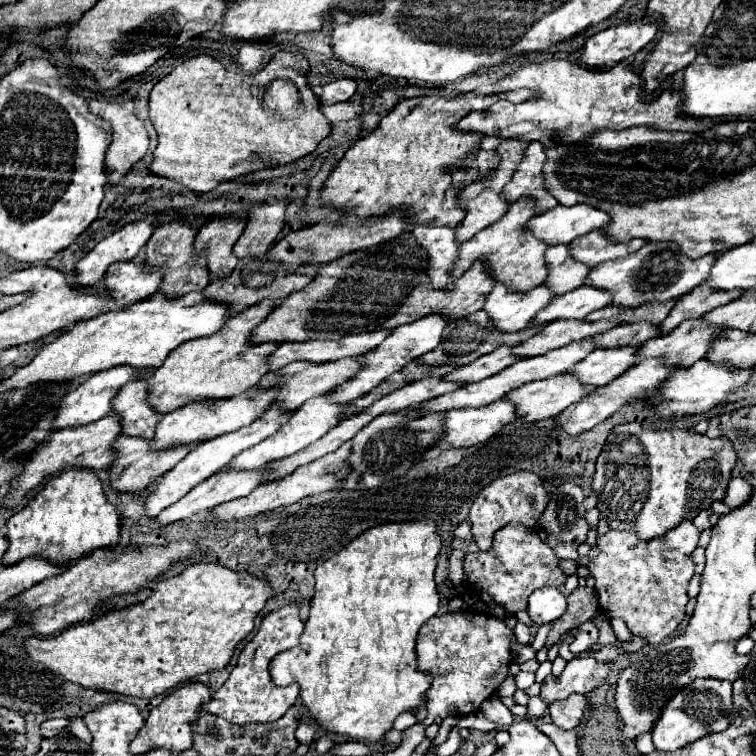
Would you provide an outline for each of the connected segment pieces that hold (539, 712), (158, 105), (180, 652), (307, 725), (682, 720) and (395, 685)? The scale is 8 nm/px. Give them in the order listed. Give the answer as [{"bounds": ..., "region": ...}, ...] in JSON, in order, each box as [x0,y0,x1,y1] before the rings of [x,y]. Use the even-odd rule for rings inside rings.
[{"bounds":[527,696,547,718],"region":[[[533,696],[533,698],[529,698],[527,708],[529,708],[529,716],[537,718],[537,716],[543,716],[545,714],[547,704],[545,704],[545,700],[541,700],[541,696]]]},{"bounds":[149,50,331,192],"region":[[[291,50],[277,52],[269,60],[269,64],[263,66],[255,74],[249,74],[243,70],[229,72],[219,60],[215,60],[209,54],[193,56],[185,60],[183,64],[175,66],[171,74],[167,74],[163,80],[159,80],[153,86],[151,98],[149,98],[149,116],[155,116],[155,130],[159,136],[153,162],[149,164],[149,172],[171,178],[193,192],[209,192],[223,180],[231,180],[265,166],[287,164],[305,154],[311,154],[317,148],[317,144],[329,134],[331,124],[321,114],[317,96],[311,92],[311,88],[307,88],[307,80],[305,80],[307,68],[309,68],[309,62],[303,58],[303,54],[291,52]],[[277,78],[287,78],[299,88],[299,94],[305,106],[301,116],[295,116],[289,120],[289,118],[275,116],[275,112],[263,108],[265,88],[269,86],[269,82]]]},{"bounds":[25,564,271,698],"region":[[[193,564],[181,574],[161,580],[155,594],[145,602],[107,612],[89,622],[73,624],[55,636],[25,638],[25,650],[33,662],[45,664],[45,668],[73,684],[93,690],[117,692],[123,696],[155,698],[203,672],[223,668],[233,656],[235,646],[253,630],[255,616],[261,612],[271,594],[271,586],[255,576],[241,580],[237,572],[225,566]]]},{"bounds":[297,720,317,744],"region":[[[301,720],[297,726],[297,740],[303,744],[311,744],[315,740],[315,730],[317,726],[313,724],[313,720]]]},{"bounds":[653,678,731,750],"region":[[[697,678],[693,684],[687,684],[665,704],[661,716],[653,724],[653,744],[655,750],[679,750],[687,742],[693,742],[709,732],[721,732],[731,722],[731,682],[713,680],[713,678]]]},{"bounds":[269,520,441,740],"region":[[[431,520],[389,522],[369,528],[369,532],[351,540],[315,570],[315,594],[299,648],[279,652],[269,670],[279,686],[299,684],[303,706],[325,730],[357,740],[381,740],[401,712],[419,706],[431,678],[417,670],[415,638],[419,628],[439,610],[439,594],[433,580],[439,548],[441,536]]]}]

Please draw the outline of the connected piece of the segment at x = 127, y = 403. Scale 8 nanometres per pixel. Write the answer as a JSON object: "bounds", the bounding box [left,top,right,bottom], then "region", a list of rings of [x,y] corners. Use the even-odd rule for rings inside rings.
{"bounds":[113,382,161,438],"region":[[[145,382],[125,384],[113,400],[113,410],[121,416],[121,432],[127,436],[153,438],[161,420],[161,412],[149,404],[149,388]]]}

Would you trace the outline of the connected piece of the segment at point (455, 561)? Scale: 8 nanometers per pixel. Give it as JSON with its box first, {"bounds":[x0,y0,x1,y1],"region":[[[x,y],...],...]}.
{"bounds":[449,550,465,588],"region":[[[453,550],[449,556],[449,580],[459,588],[465,580],[463,580],[463,568],[461,568],[461,560],[463,560],[463,552]]]}

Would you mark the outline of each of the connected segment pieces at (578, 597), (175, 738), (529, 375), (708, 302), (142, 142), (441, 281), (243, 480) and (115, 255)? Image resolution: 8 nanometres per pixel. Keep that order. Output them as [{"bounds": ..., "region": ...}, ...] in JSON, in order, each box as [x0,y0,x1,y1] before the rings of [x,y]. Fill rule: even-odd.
[{"bounds":[545,586,599,646],"region":[[[587,586],[575,588],[575,590],[569,594],[567,602],[569,602],[569,606],[567,606],[565,614],[555,620],[555,624],[553,624],[553,628],[551,628],[549,636],[547,636],[545,646],[553,646],[553,644],[559,640],[559,636],[555,636],[555,628],[561,630],[561,632],[567,632],[567,630],[577,628],[577,626],[581,626],[583,622],[595,618],[597,612],[599,612],[597,594],[595,594],[593,590],[589,590]]]},{"bounds":[129,682,211,754],"region":[[[193,682],[193,684],[185,684],[185,686],[177,688],[175,692],[165,696],[159,706],[155,706],[149,712],[149,718],[145,720],[145,726],[141,728],[141,732],[137,732],[135,740],[129,746],[131,752],[143,754],[143,752],[149,752],[153,748],[167,748],[173,754],[179,754],[179,752],[191,748],[193,746],[193,732],[191,732],[189,722],[197,720],[201,704],[205,704],[209,700],[211,700],[211,690],[201,682]]]},{"bounds":[421,336,597,412],"region":[[[587,336],[587,340],[575,340],[573,344],[567,344],[565,348],[555,348],[553,352],[547,352],[543,356],[535,356],[535,358],[523,358],[515,364],[511,364],[509,368],[501,370],[499,374],[495,376],[489,376],[481,382],[473,382],[473,384],[465,384],[463,388],[455,390],[455,392],[449,392],[449,394],[443,394],[443,396],[437,396],[425,404],[421,404],[421,408],[429,410],[429,412],[447,412],[447,410],[453,410],[453,408],[479,408],[479,406],[487,406],[491,404],[493,400],[499,400],[503,398],[505,394],[509,394],[511,390],[523,386],[523,384],[529,384],[529,382],[535,382],[535,380],[543,380],[543,378],[549,378],[549,376],[557,376],[557,374],[563,374],[567,372],[571,366],[575,366],[577,362],[581,362],[589,352],[593,352],[597,348],[593,336]]]},{"bounds":[661,282,741,334],"region":[[[705,282],[699,284],[697,288],[693,288],[693,292],[685,294],[685,296],[681,296],[677,300],[677,304],[671,310],[671,314],[661,322],[661,334],[669,334],[683,320],[701,318],[709,310],[729,304],[731,300],[739,298],[739,294],[741,294],[741,290],[713,292],[713,288],[709,288],[709,284],[705,284]]]},{"bounds":[89,98,149,184],"region":[[[93,98],[89,102],[89,110],[97,116],[101,116],[103,120],[107,120],[111,126],[113,126],[113,142],[107,150],[107,158],[105,158],[105,166],[107,166],[107,172],[109,172],[109,184],[117,184],[121,180],[121,176],[125,172],[129,172],[129,168],[139,162],[145,154],[147,154],[147,148],[149,148],[149,134],[145,130],[145,124],[143,120],[139,120],[131,110],[127,110],[125,104],[119,104],[119,102],[109,102],[109,100],[103,100],[103,98]]]},{"bounds":[413,224,461,288],"region":[[[419,224],[413,228],[413,236],[419,246],[429,254],[429,278],[433,288],[445,288],[449,272],[457,262],[461,244],[455,240],[457,226],[427,226]]]},{"bounds":[157,464,271,524],"region":[[[265,464],[265,468],[255,468],[253,472],[233,472],[229,468],[209,476],[207,480],[203,480],[199,486],[195,486],[189,494],[185,494],[179,502],[175,502],[173,506],[165,508],[163,512],[159,512],[157,516],[157,522],[159,524],[171,524],[171,522],[177,522],[177,520],[187,520],[191,518],[193,514],[197,512],[203,512],[203,510],[211,510],[223,502],[229,502],[229,500],[235,500],[235,498],[241,498],[241,496],[247,496],[253,488],[257,488],[267,476],[271,474],[271,468],[269,464]]]},{"bounds":[77,216,155,286],"region":[[[147,216],[145,220],[129,222],[121,230],[103,238],[77,262],[77,282],[81,286],[95,286],[109,264],[119,260],[131,260],[147,244],[155,228],[155,220]]]}]

